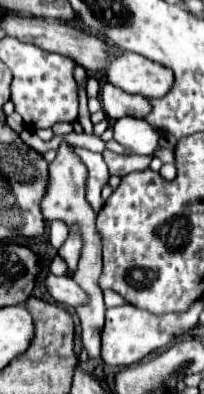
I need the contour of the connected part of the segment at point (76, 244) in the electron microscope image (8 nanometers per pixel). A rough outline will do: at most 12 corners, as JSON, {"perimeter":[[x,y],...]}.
{"perimeter":[[70,227],[68,239],[60,247],[60,255],[66,259],[70,271],[76,271],[82,255],[80,227]]}

